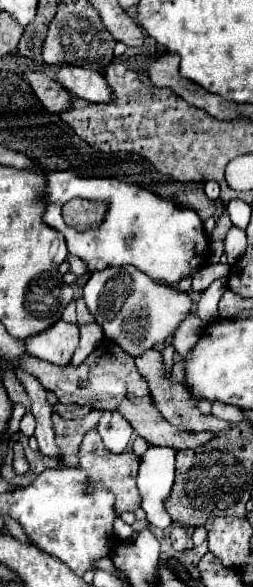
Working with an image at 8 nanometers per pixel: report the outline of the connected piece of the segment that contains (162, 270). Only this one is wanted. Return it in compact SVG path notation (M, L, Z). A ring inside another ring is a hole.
M50 171L44 181L46 209L42 221L66 237L68 253L80 257L92 271L112 265L134 265L158 283L178 283L184 277L194 277L210 261L210 241L204 233L204 223L194 209L184 209L172 201L160 199L138 185L120 183L118 179L78 177L74 173ZM74 197L108 201L110 209L100 227L76 231L62 219L62 205Z

